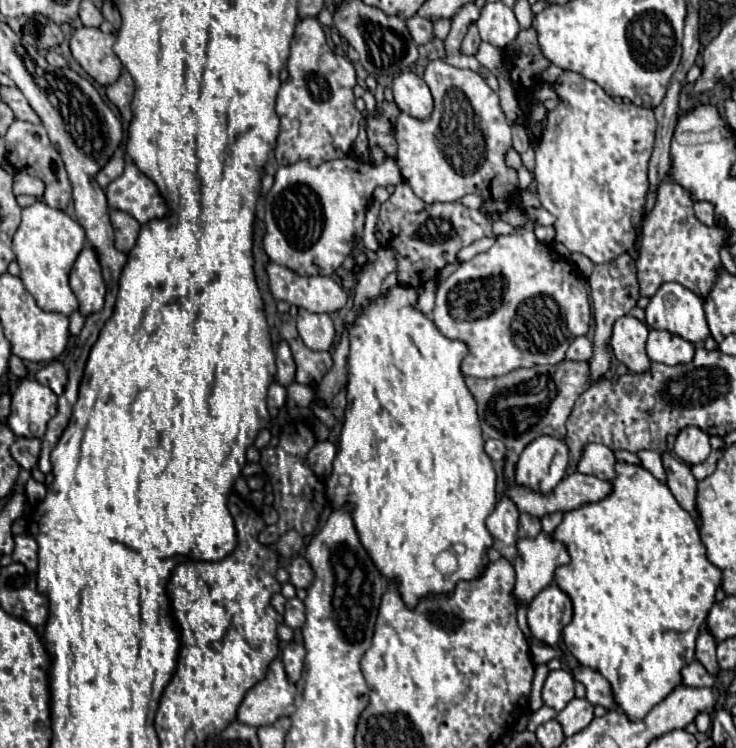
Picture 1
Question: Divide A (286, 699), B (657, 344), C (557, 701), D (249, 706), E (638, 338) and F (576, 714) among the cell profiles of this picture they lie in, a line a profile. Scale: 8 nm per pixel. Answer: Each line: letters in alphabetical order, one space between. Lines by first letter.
A D
B
C
E
F

